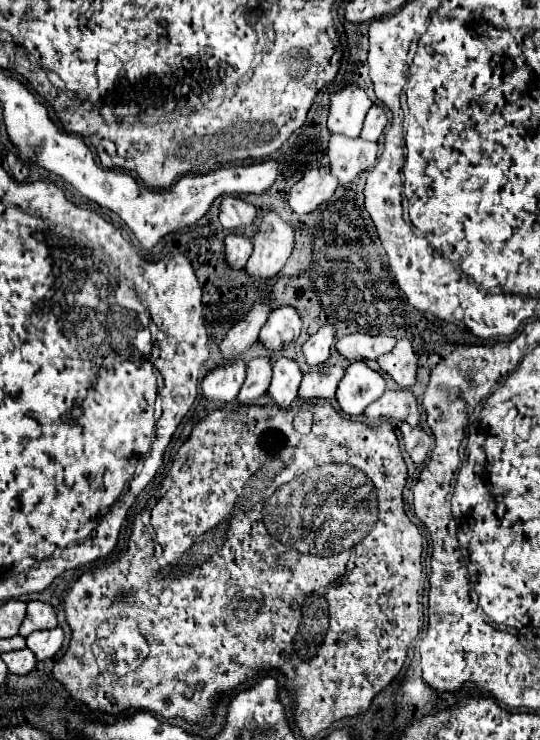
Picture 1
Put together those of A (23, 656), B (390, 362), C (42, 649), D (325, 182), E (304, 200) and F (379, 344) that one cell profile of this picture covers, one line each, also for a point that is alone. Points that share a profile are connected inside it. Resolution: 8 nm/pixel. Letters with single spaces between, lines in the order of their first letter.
A
B
C
D E
F

